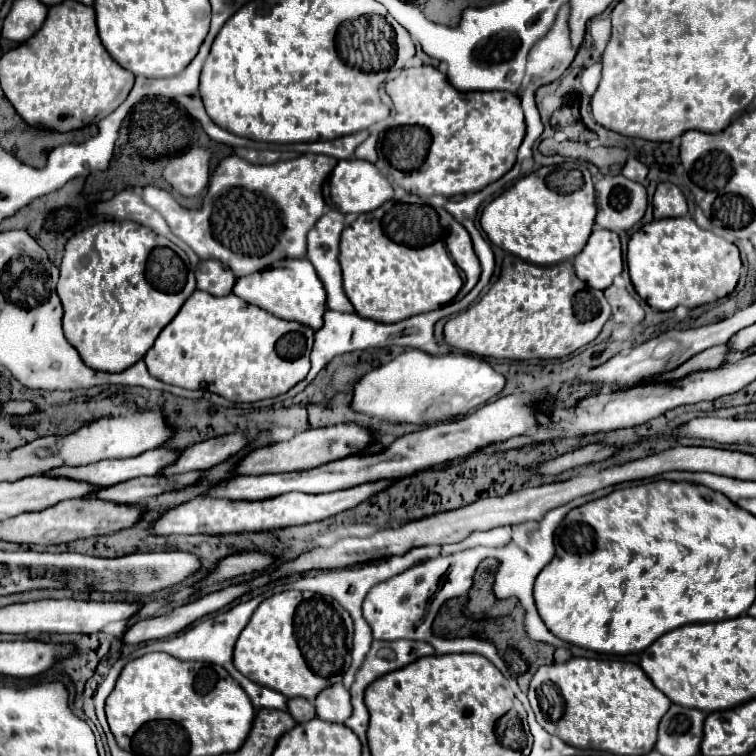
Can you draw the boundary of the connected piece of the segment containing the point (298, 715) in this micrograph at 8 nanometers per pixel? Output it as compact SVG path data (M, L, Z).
M302 697L288 699L288 713L294 717L296 723L306 723L306 721L316 717L314 703L308 701L308 699L302 699Z

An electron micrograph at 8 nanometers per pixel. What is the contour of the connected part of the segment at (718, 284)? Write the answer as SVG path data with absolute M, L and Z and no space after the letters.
M668 217L646 223L630 237L628 269L636 293L650 307L672 311L678 305L694 309L732 293L740 279L742 261L734 243L700 229L692 217Z

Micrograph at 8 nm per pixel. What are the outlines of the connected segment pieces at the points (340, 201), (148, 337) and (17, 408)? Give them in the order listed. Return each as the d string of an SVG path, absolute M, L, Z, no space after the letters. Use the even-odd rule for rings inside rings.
M360 159L338 161L338 165L330 173L330 177L326 179L322 191L324 191L324 199L326 199L328 207L332 207L340 213L368 213L368 211L374 211L394 195L392 185L380 175L380 171L372 163L360 161Z
M100 221L92 227L82 229L66 243L58 279L58 295L64 305L64 333L68 343L80 353L82 361L88 367L108 373L120 373L132 367L146 355L158 333L170 323L184 301L196 289L196 283L186 283L180 293L164 293L150 285L146 277L148 255L154 247L166 247L166 243L172 247L170 241L156 235L152 229L132 221Z
M10 401L6 403L6 413L12 413L12 415L26 415L26 413L32 413L34 411L34 405L32 403L18 403L18 401Z

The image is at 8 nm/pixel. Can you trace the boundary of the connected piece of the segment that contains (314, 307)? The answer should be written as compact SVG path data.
M284 259L270 269L240 277L234 285L234 295L244 299L246 303L270 311L280 319L310 325L314 331L324 325L322 315L326 311L326 291L322 289L322 281L318 281L316 269L308 259Z

